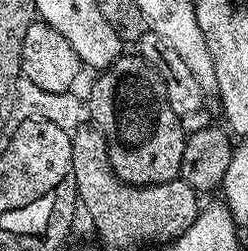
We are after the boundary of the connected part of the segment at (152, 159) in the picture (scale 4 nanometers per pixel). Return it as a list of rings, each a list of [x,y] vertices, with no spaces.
[[[137,53],[121,54],[96,78],[87,94],[87,111],[92,126],[98,127],[107,141],[107,157],[115,177],[136,187],[178,178],[186,135],[175,109],[167,101],[161,78]]]

